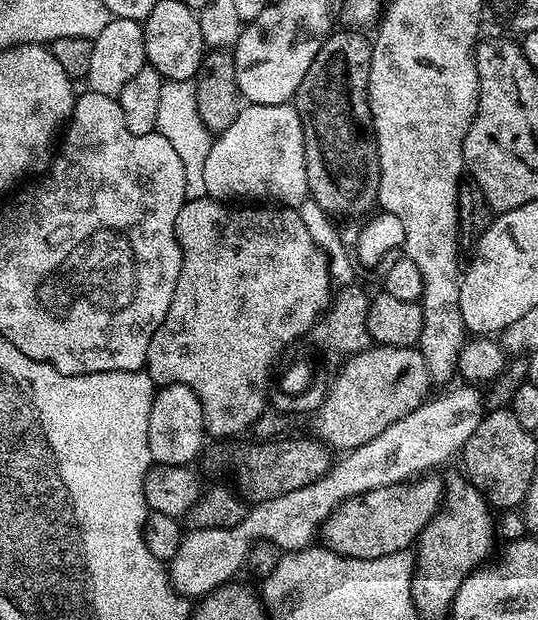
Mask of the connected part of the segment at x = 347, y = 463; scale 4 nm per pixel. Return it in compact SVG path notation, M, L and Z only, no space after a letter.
M472 386L460 387L464 388L449 387L447 389L449 392L445 396L440 396L437 400L429 399L410 414L406 414L406 418L386 426L386 430L382 430L382 434L378 434L378 438L370 438L370 442L352 449L351 452L343 453L318 482L314 482L310 486L302 486L302 490L290 490L290 493L279 495L278 498L257 501L252 506L254 508L251 507L245 513L238 526L199 528L189 531L190 534L187 533L181 539L177 554L168 564L172 588L181 596L202 598L229 583L235 577L233 575L243 569L246 556L255 543L267 541L281 551L298 552L302 548L309 547L319 537L320 528L324 525L325 518L350 498L361 496L370 490L378 490L382 486L408 482L429 470L436 470L432 468L446 463L455 452L457 455L463 449L464 443L468 441L470 434L474 434L474 430L478 430L478 422L486 414L485 401L482 399L481 393Z

